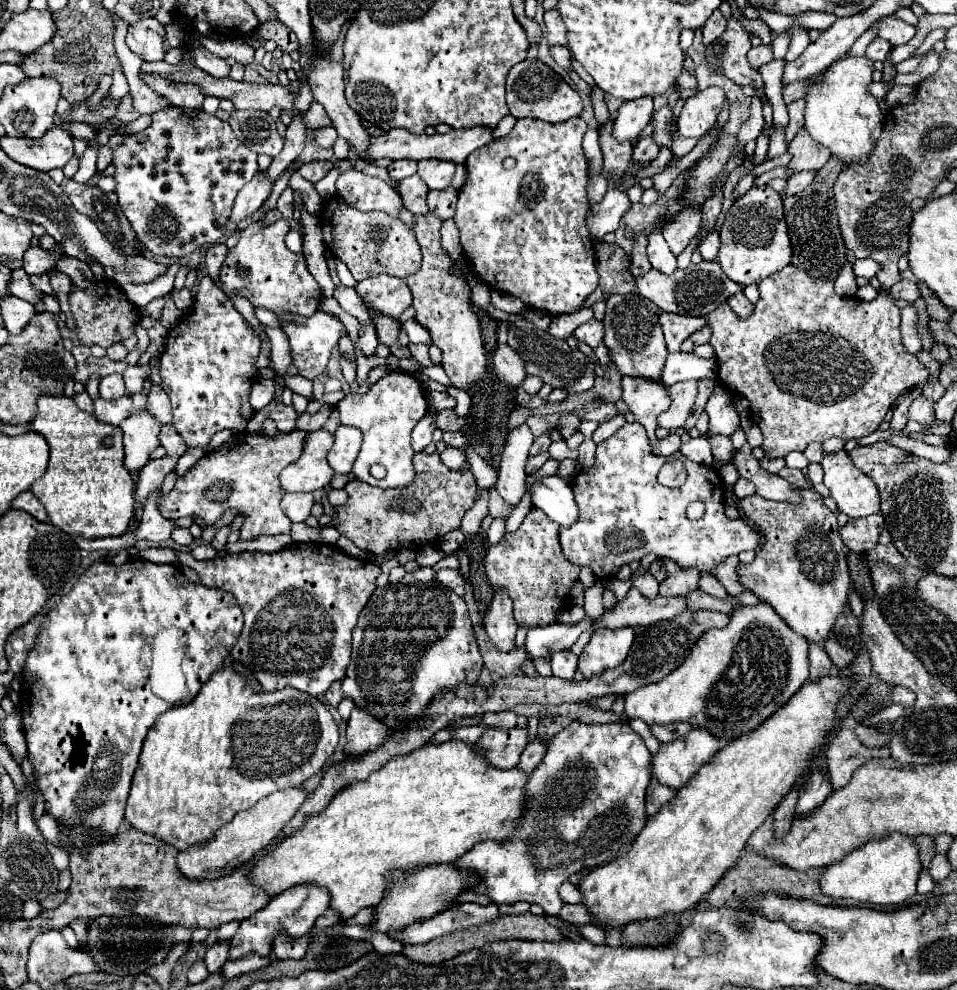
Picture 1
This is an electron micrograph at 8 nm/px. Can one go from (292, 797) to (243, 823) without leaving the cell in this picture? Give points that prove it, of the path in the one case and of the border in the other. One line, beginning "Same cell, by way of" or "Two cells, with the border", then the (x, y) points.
Same cell, by way of (268, 817)

